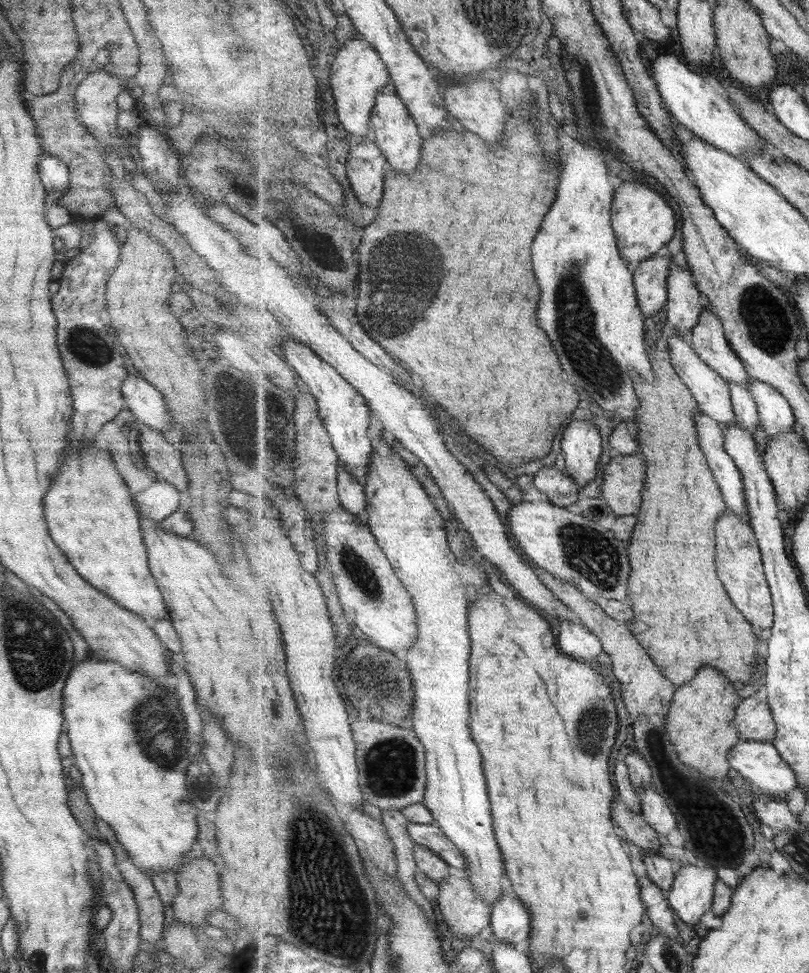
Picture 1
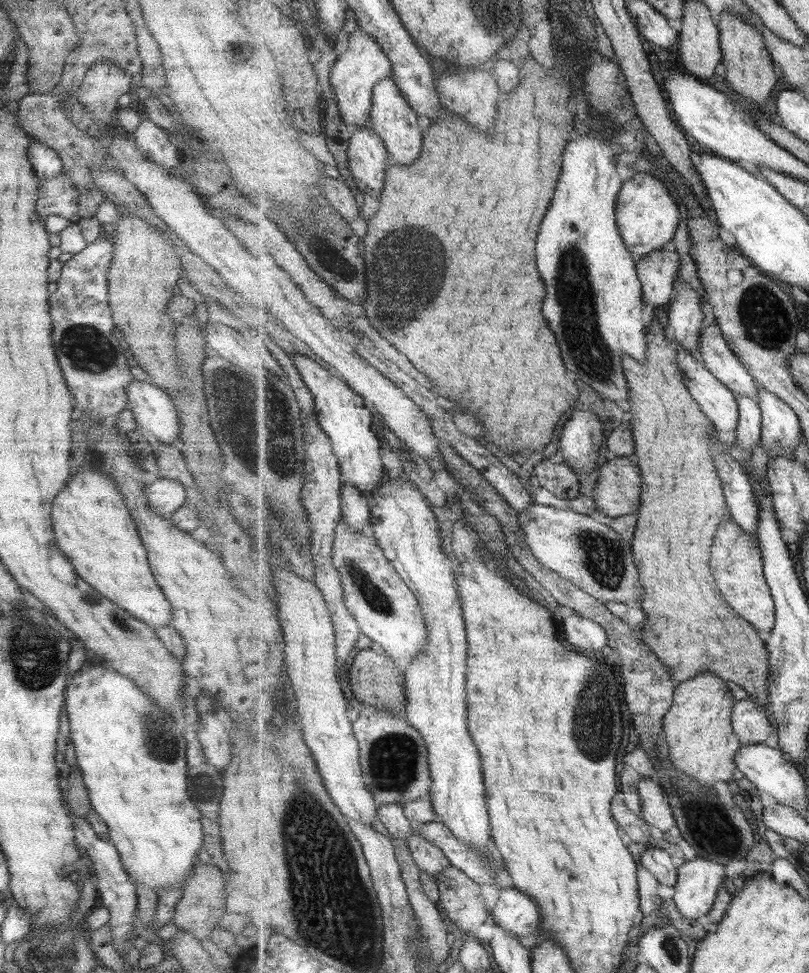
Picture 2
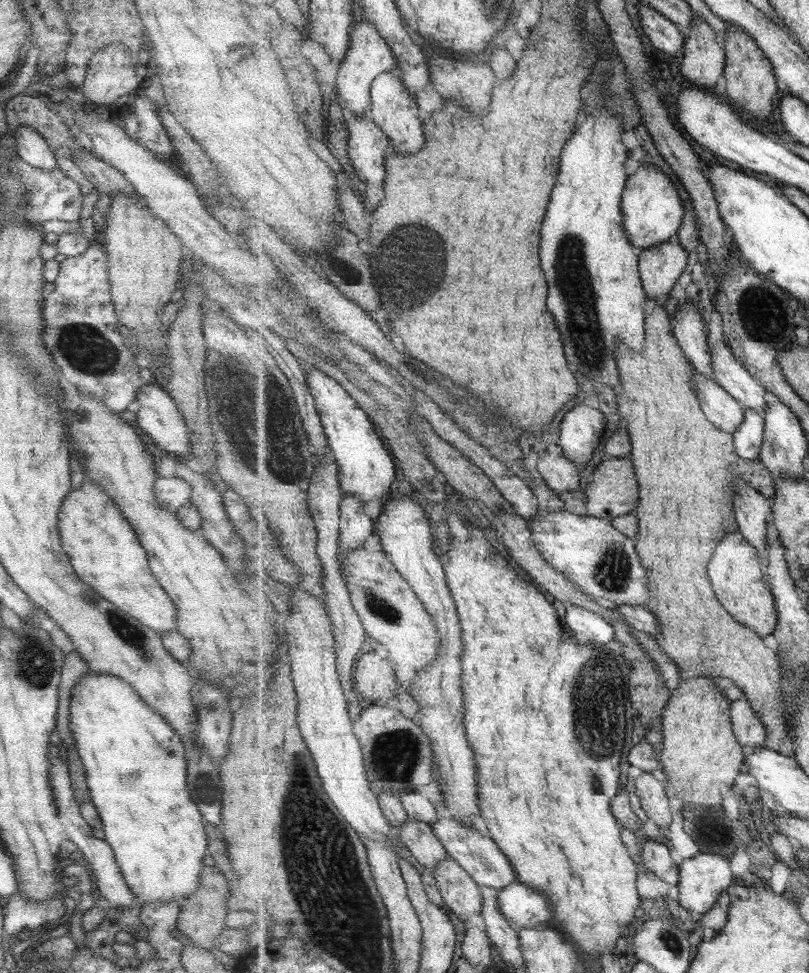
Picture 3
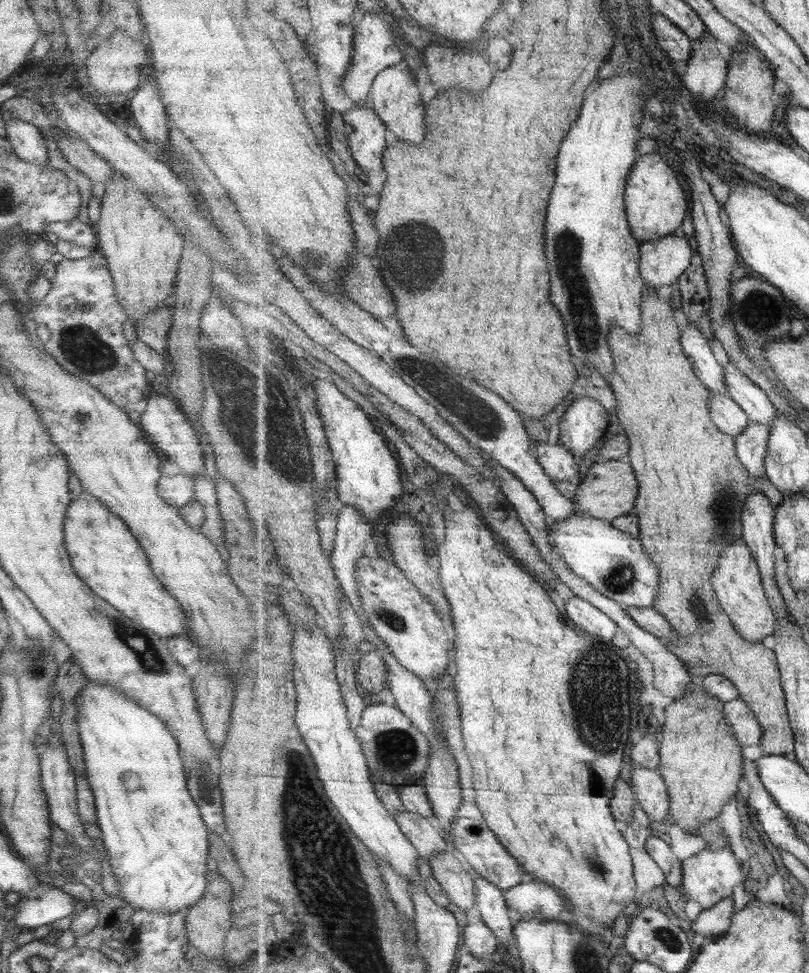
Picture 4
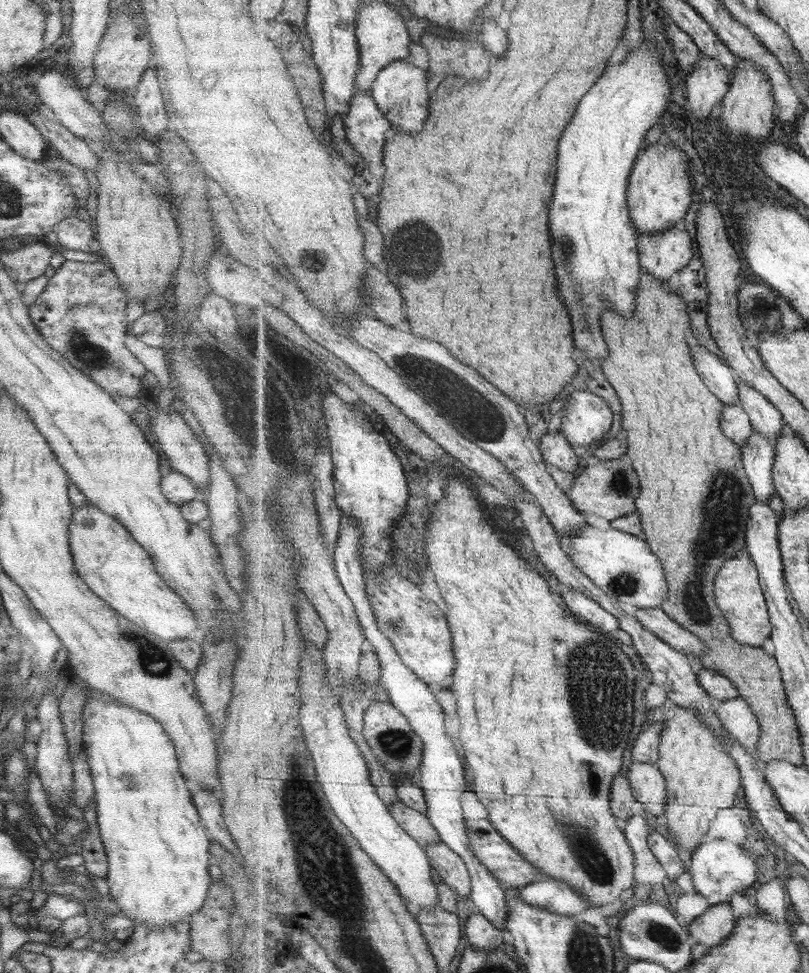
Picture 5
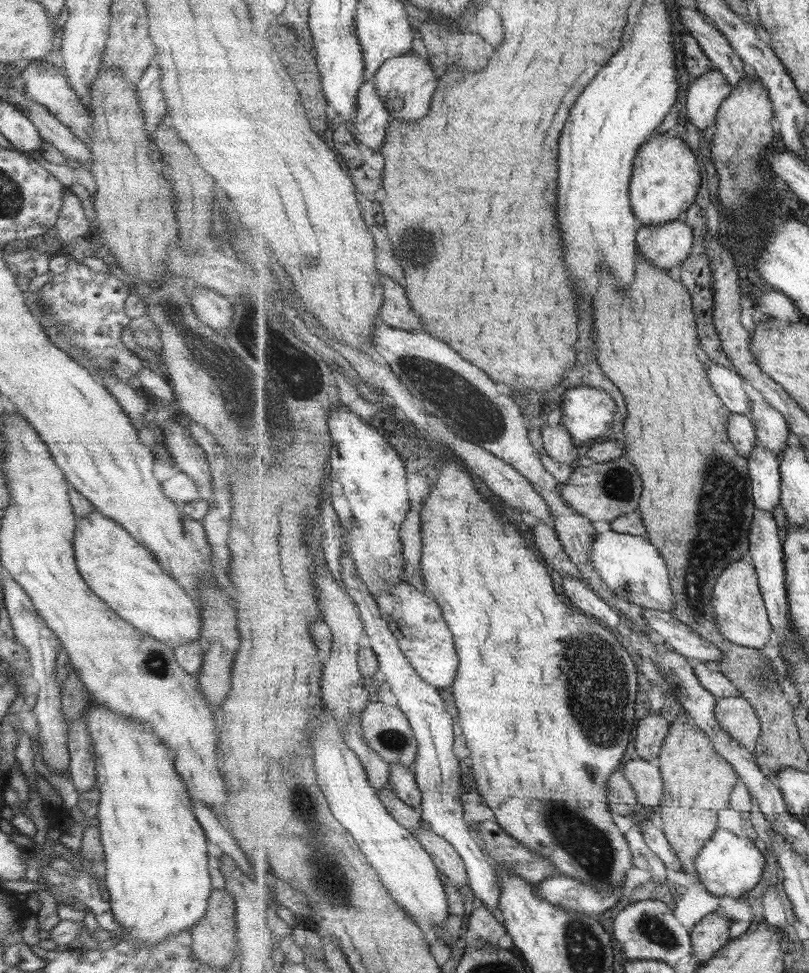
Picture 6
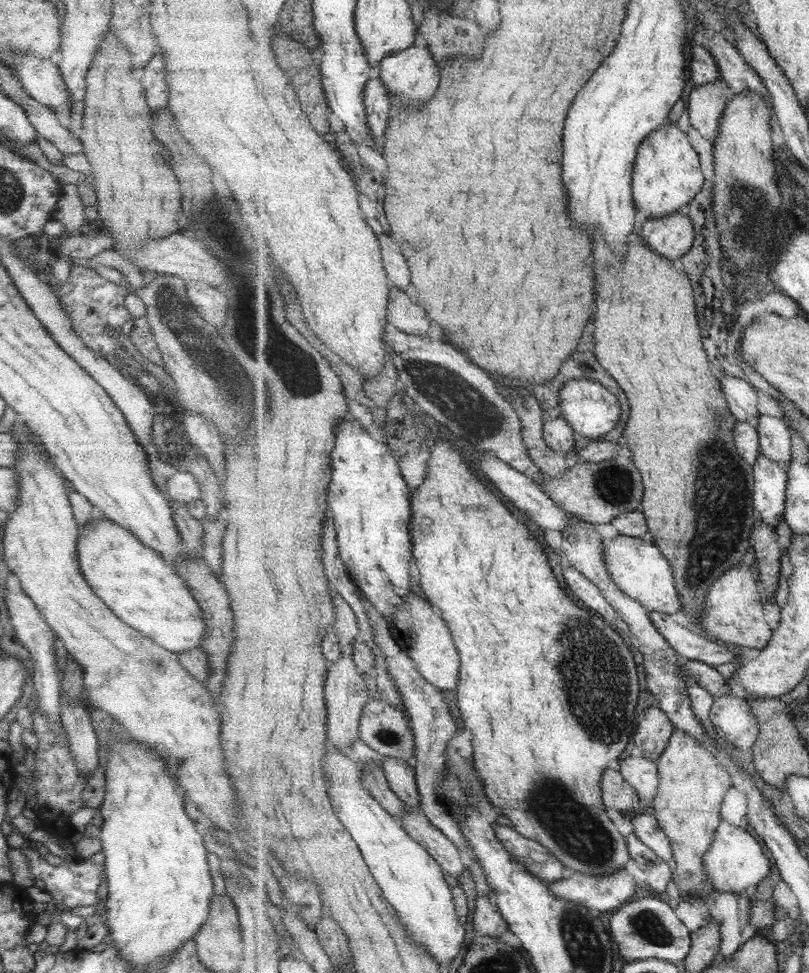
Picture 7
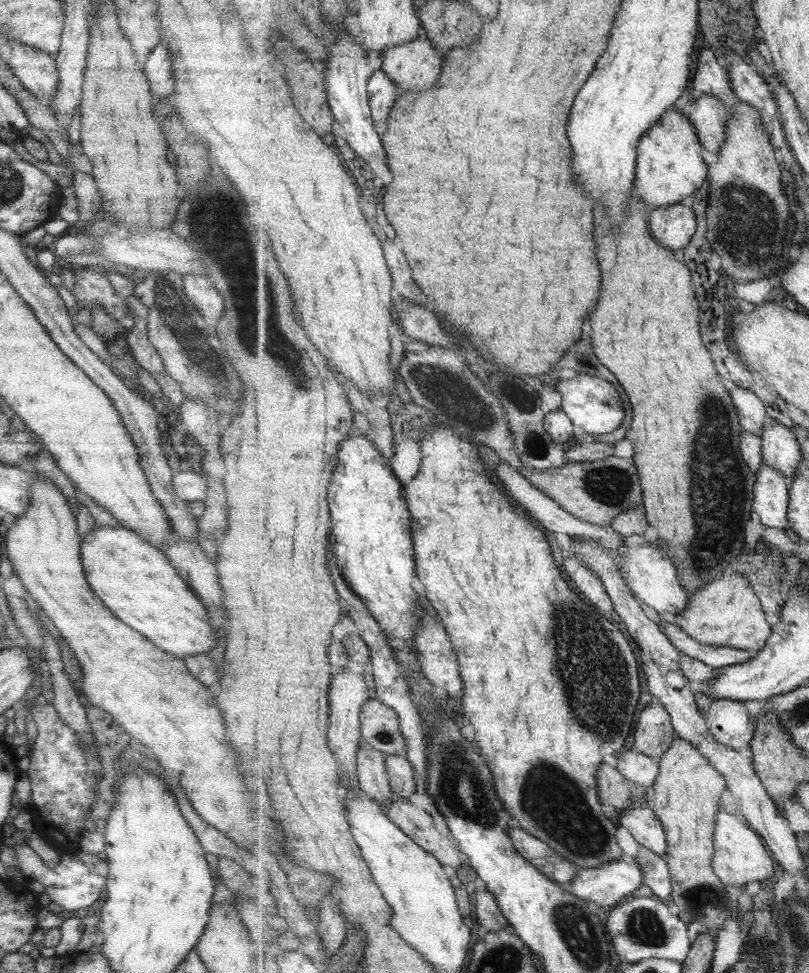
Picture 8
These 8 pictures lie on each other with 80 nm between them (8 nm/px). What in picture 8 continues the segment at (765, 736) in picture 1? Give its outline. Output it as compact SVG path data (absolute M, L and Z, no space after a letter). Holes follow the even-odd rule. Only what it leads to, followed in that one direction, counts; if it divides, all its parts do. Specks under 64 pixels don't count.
M737 699L714 700L704 714L708 729L726 747L743 750L752 744L756 727L745 702Z

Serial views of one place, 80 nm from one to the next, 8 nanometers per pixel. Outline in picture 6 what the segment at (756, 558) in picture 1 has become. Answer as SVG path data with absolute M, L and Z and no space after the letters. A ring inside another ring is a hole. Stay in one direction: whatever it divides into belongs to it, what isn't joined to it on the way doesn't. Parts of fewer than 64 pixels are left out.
M741 559L729 565L720 574L714 586L713 604L717 613L716 622L726 639L749 648L765 648L774 629L768 610L765 608L766 603L760 589L758 572L753 563L747 564Z

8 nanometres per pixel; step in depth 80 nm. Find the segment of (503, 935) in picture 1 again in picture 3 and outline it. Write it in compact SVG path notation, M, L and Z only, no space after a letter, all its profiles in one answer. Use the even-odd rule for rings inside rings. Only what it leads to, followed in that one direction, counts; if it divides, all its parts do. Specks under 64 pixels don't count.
M515 882L498 893L498 905L510 925L518 932L522 928L548 924L553 916L550 898L535 892L521 882Z

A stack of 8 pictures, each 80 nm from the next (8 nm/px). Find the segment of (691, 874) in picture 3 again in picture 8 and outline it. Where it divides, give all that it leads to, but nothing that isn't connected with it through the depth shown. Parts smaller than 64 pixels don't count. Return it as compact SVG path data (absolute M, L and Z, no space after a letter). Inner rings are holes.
M719 810L716 820L717 854L713 856L713 871L723 884L727 888L741 887L752 882L763 884L771 879L775 874L775 858L769 853L765 840L749 827L747 820L746 823L741 822L737 816L723 810Z

